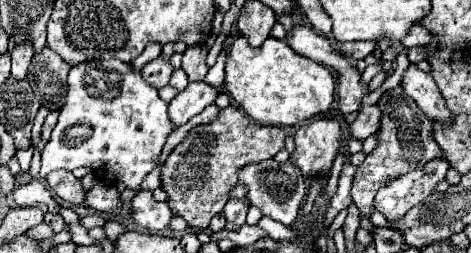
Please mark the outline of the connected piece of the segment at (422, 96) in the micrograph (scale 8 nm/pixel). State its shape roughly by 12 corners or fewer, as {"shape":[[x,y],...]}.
{"shape":[[414,63],[402,87],[430,121],[450,125],[448,111],[430,73]]}

